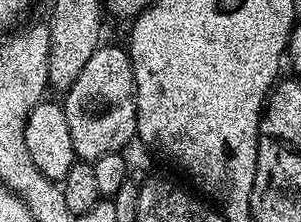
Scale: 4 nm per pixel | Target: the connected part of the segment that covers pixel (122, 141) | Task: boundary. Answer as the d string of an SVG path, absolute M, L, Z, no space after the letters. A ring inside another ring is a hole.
M99 44L98 50L88 59L84 71L76 75L76 83L65 90L64 108L68 119L68 131L72 134L72 147L79 161L94 162L100 155L108 155L125 150L125 145L135 140L138 124L134 118L134 72L129 52L118 45Z

